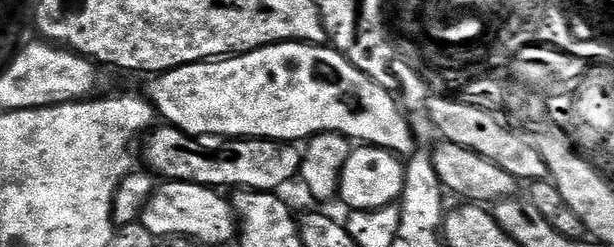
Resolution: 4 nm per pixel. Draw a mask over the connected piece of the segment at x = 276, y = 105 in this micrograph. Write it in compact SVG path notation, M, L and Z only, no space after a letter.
M273 43L267 47L261 47L255 51L249 51L243 55L231 55L220 59L212 59L205 63L189 63L183 67L177 67L171 71L163 71L161 75L153 76L149 80L145 98L150 100L155 112L162 115L167 124L171 127L179 127L180 130L191 137L201 137L203 135L218 135L222 139L281 139L284 143L294 143L295 141L309 141L314 135L319 135L325 131L335 131L340 133L345 139L357 141L362 145L371 147L382 147L385 151L393 151L399 157L409 157L416 150L416 136L407 112L400 106L399 100L391 92L384 90L376 81L372 81L356 65L352 65L338 51L330 45L315 45L312 43Z

